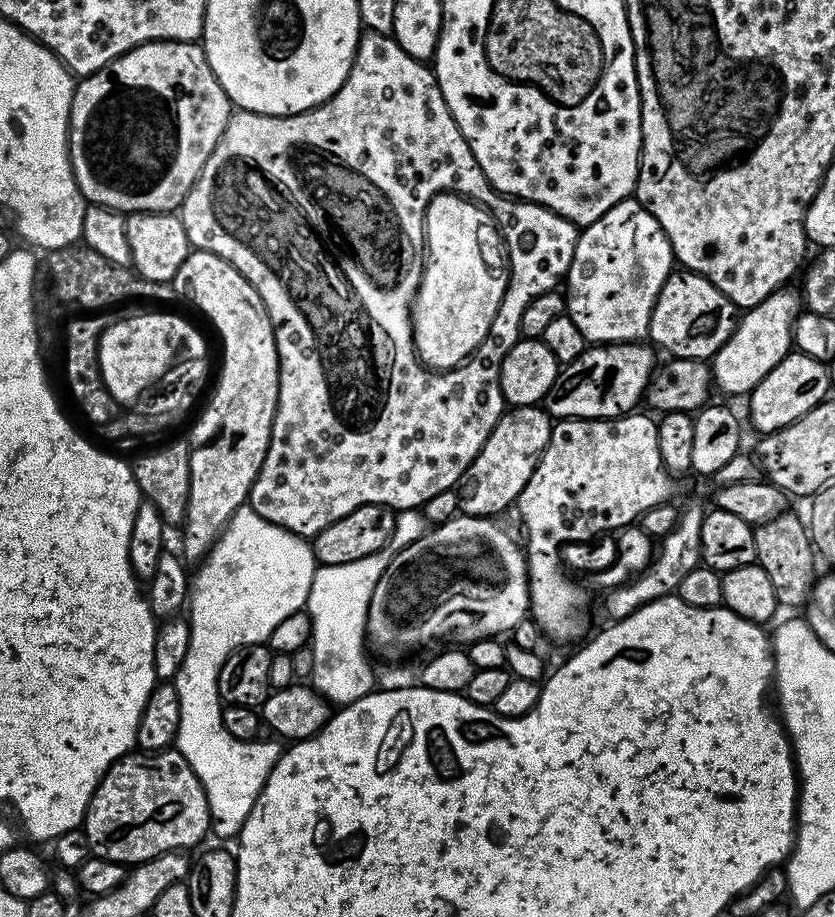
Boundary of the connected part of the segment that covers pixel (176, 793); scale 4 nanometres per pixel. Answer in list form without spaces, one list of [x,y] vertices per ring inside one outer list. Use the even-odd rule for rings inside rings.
[[[136,750],[121,756],[104,773],[82,827],[93,857],[139,866],[166,852],[192,848],[210,832],[208,799],[183,751]]]

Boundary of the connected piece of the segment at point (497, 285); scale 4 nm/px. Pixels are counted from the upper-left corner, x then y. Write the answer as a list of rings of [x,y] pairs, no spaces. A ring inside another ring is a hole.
[[[440,193],[436,195],[428,204],[425,212],[425,247],[426,257],[424,265],[424,282],[422,285],[422,300],[424,296],[424,348],[422,344],[422,362],[425,367],[431,368],[433,371],[448,371],[451,368],[459,367],[469,356],[475,352],[476,348],[491,335],[492,324],[496,318],[496,314],[500,308],[501,302],[507,291],[507,279],[505,277],[498,278],[486,272],[485,266],[482,264],[482,248],[480,246],[480,226],[487,223],[487,213],[479,205],[473,204],[470,200],[458,195],[457,193]]]

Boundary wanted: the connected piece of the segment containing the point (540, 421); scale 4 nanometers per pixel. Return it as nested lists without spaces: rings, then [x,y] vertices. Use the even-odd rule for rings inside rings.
[[[516,406],[497,419],[492,433],[486,438],[482,450],[472,460],[472,465],[467,468],[458,485],[460,492],[459,511],[465,516],[482,516],[485,518],[499,517],[499,512],[504,512],[508,507],[515,505],[520,499],[526,482],[530,482],[530,474],[534,474],[536,464],[540,461],[540,453],[548,445],[552,433],[553,421],[547,411],[540,406]]]

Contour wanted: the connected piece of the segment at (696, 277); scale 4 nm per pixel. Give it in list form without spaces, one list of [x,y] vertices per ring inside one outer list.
[[[673,270],[666,278],[653,304],[647,339],[657,349],[660,347],[672,352],[668,354],[673,357],[708,362],[734,334],[737,323],[736,304],[730,302],[730,298],[726,298],[726,294],[718,290],[718,286],[714,286],[706,277],[697,272]]]

